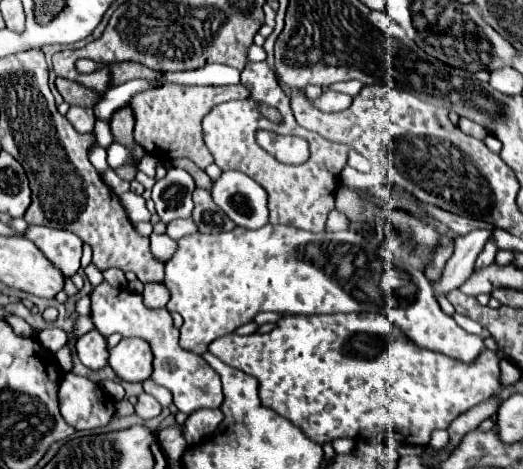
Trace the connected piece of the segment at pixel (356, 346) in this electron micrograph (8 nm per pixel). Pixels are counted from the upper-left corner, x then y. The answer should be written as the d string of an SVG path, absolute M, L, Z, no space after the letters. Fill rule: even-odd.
M382 313L290 315L280 319L270 333L220 337L210 345L210 353L226 365L256 377L260 381L262 403L290 419L320 445L338 437L370 439L380 433L392 437L396 443L428 445L434 429L448 429L458 415L500 389L500 359L494 351L486 349L476 363L466 365L442 353L420 349L396 325L384 319Z

